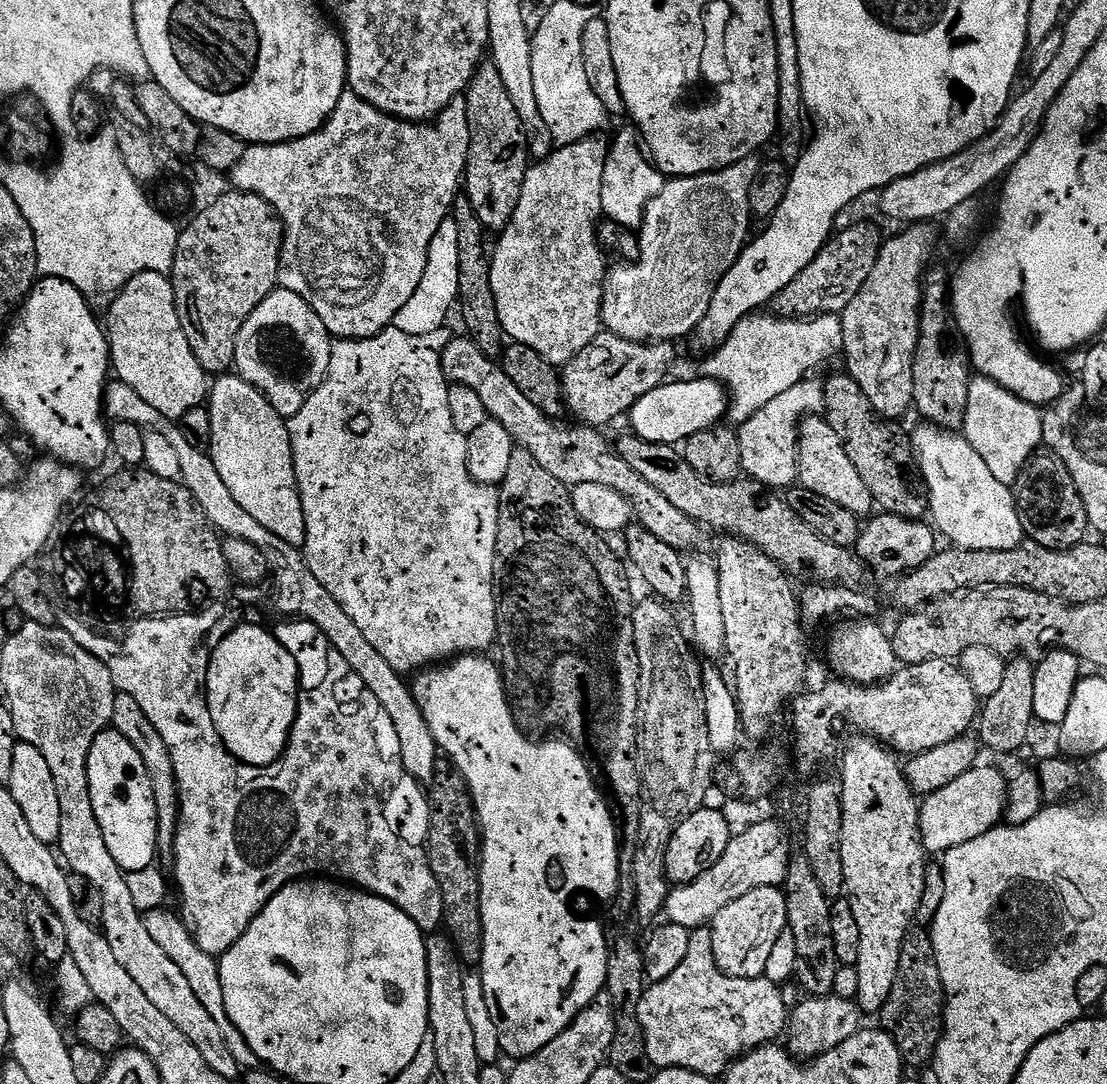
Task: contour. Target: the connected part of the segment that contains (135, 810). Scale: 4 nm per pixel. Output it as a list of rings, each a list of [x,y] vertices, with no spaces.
[[[105,730],[94,738],[88,760],[88,796],[106,848],[121,871],[144,871],[156,861],[156,807],[158,801],[142,754],[122,734]]]

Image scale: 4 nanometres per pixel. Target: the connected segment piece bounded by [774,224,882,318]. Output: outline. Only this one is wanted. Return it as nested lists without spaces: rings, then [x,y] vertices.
[[[856,224],[845,232],[837,231],[816,255],[814,262],[786,286],[774,301],[774,308],[784,318],[811,318],[825,314],[839,314],[854,294],[862,290],[866,278],[870,278],[870,270],[874,270],[874,262],[878,262],[878,254],[882,243],[882,235],[872,224]]]

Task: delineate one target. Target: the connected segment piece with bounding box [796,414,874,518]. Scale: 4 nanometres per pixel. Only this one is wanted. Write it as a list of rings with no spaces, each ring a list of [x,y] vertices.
[[[809,414],[800,421],[796,466],[799,487],[822,494],[822,498],[830,498],[830,502],[838,502],[838,506],[846,506],[846,510],[861,518],[873,511],[874,501],[870,490],[866,490],[866,482],[862,482],[862,474],[858,474],[854,462],[850,462],[842,438],[838,438],[834,426],[830,426],[823,415]]]

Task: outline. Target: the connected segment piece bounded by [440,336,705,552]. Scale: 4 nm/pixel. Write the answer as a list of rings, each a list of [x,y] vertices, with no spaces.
[[[453,337],[440,354],[440,365],[449,382],[466,385],[468,389],[474,390],[482,400],[482,406],[486,407],[489,417],[505,426],[513,443],[527,449],[558,481],[569,488],[580,484],[599,484],[612,488],[628,499],[637,523],[656,538],[661,538],[662,542],[681,552],[701,546],[705,529],[682,513],[682,510],[675,509],[664,494],[659,493],[632,466],[627,465],[598,433],[601,431],[589,425],[564,426],[560,424],[562,422],[548,416],[522,394],[522,390],[510,381],[503,367],[493,357],[483,354],[471,337]]]

